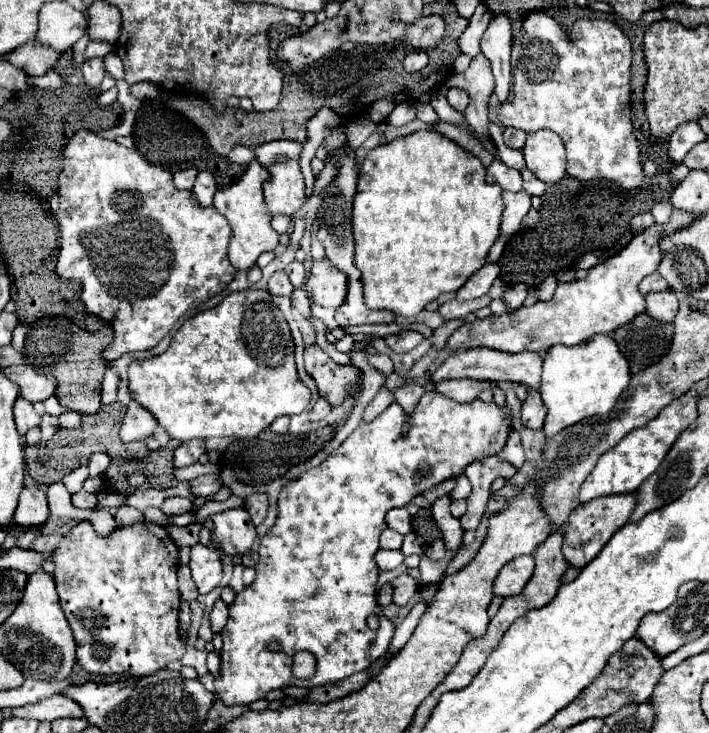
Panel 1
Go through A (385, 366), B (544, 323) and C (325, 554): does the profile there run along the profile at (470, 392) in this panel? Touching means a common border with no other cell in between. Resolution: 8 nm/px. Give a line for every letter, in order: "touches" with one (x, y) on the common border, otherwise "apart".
A: apart
B: apart
C: touches (455, 399)

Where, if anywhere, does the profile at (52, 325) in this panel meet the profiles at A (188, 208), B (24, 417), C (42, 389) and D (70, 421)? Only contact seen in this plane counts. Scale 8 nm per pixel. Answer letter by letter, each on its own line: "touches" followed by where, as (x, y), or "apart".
A: touches (108, 345)
B: apart
C: touches (44, 374)
D: touches (74, 410)

